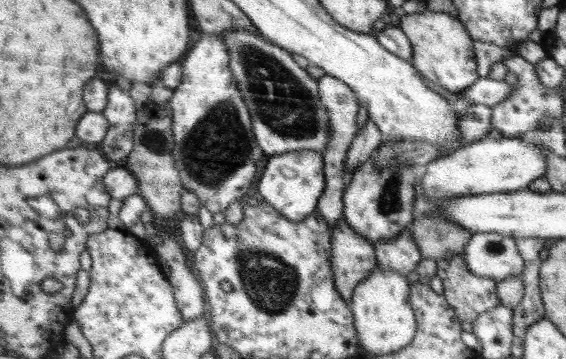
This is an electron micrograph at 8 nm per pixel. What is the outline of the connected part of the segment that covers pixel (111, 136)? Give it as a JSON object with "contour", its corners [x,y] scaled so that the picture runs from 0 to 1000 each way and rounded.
{"contour":[[[191,220],[194,265],[189,270],[189,298],[178,309],[196,340],[196,354],[189,379],[168,409],[191,448],[212,454],[235,421],[237,343],[242,337],[228,256],[200,240],[200,220]]]}

